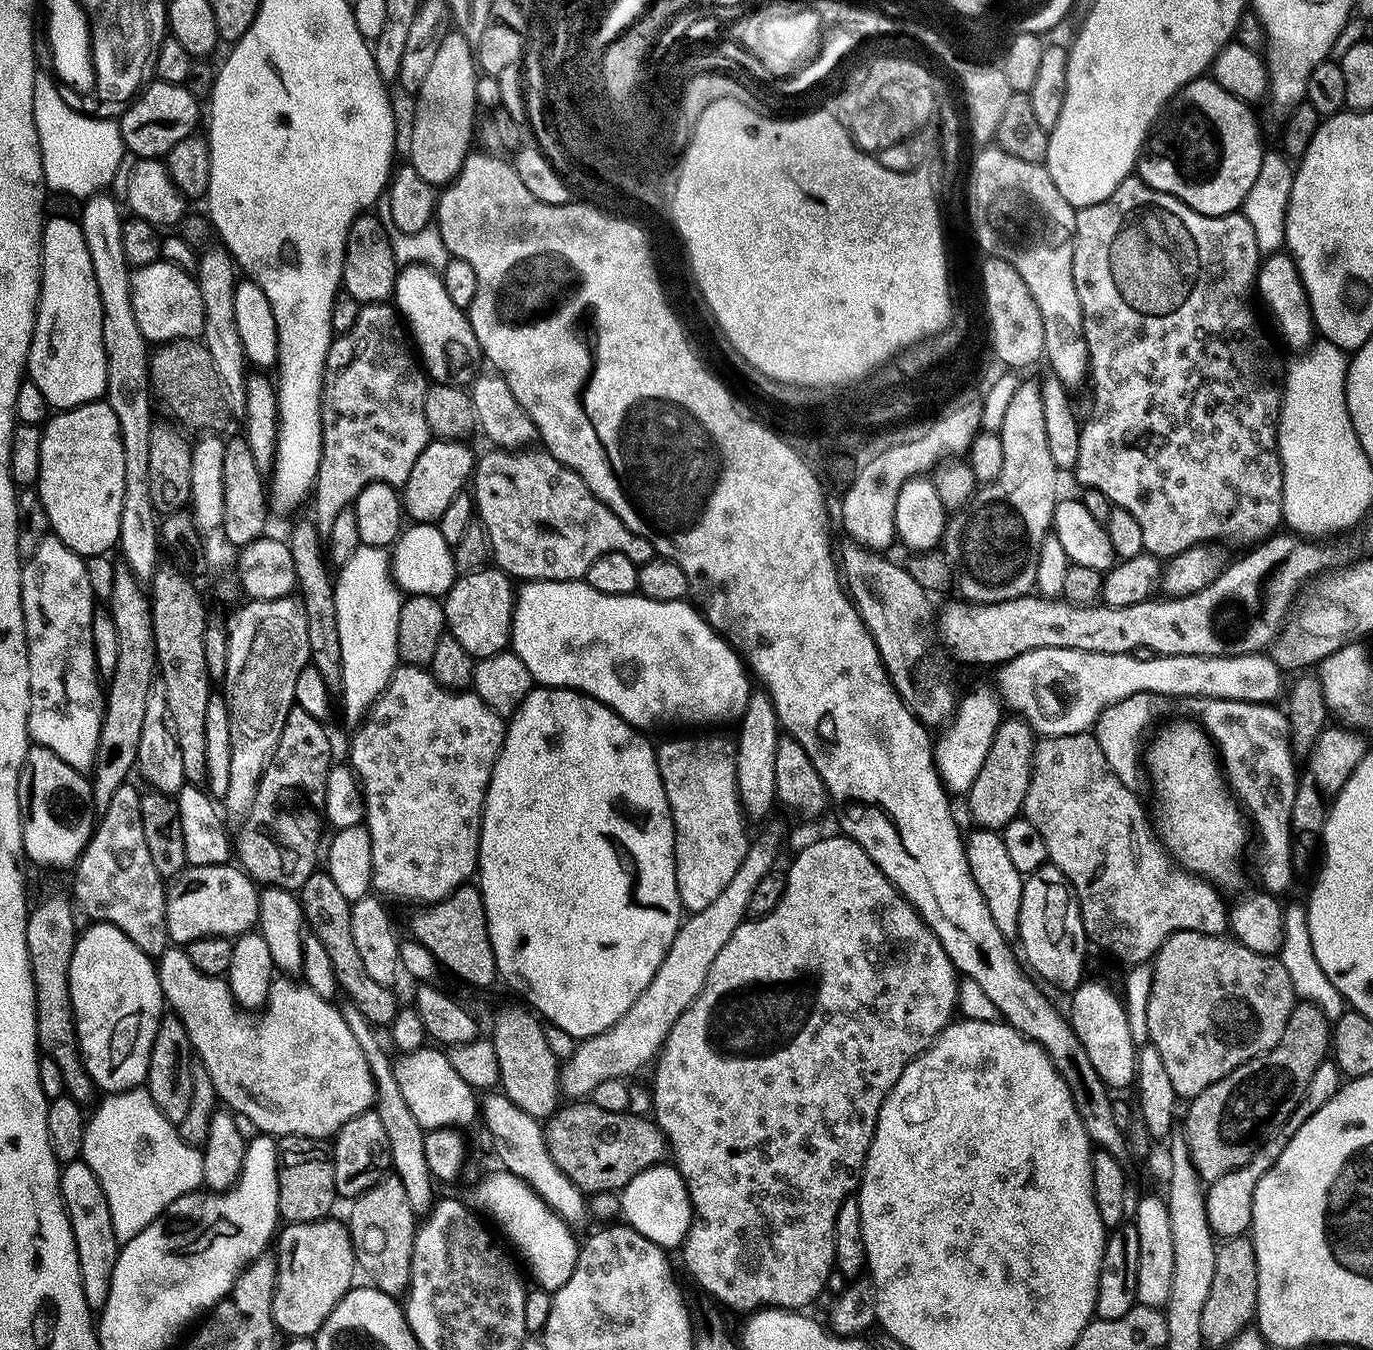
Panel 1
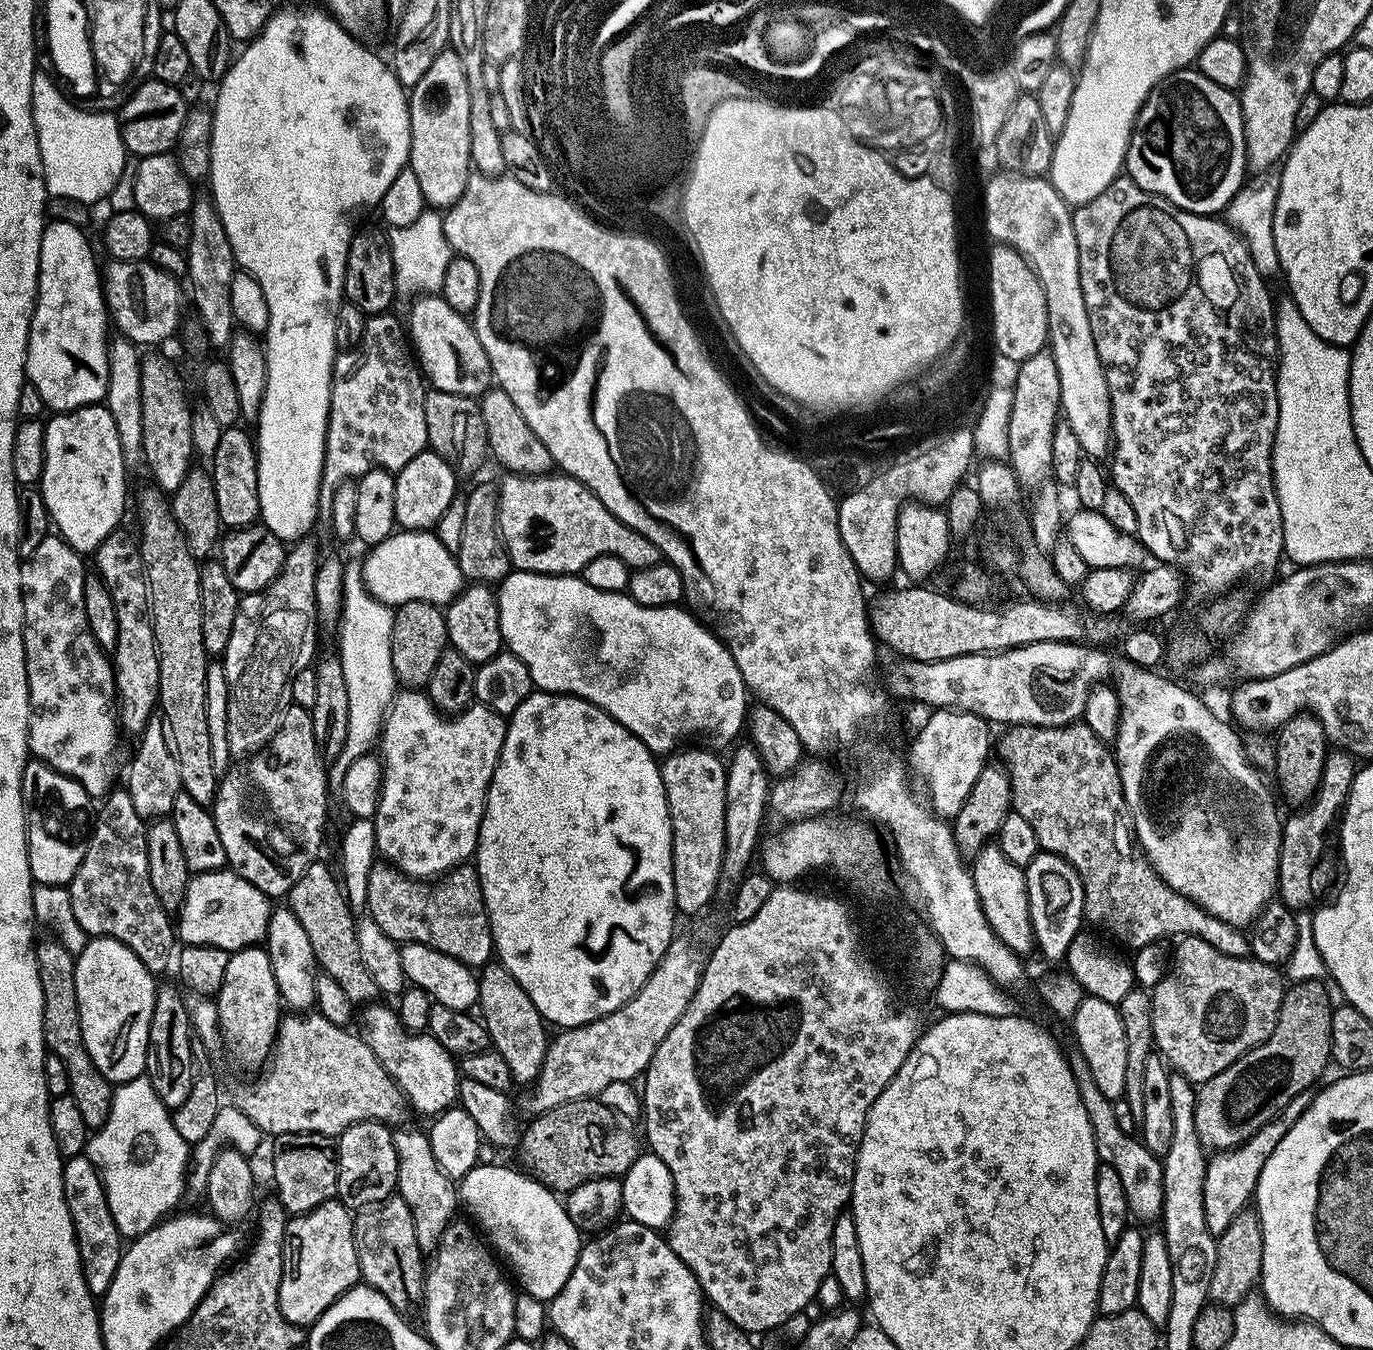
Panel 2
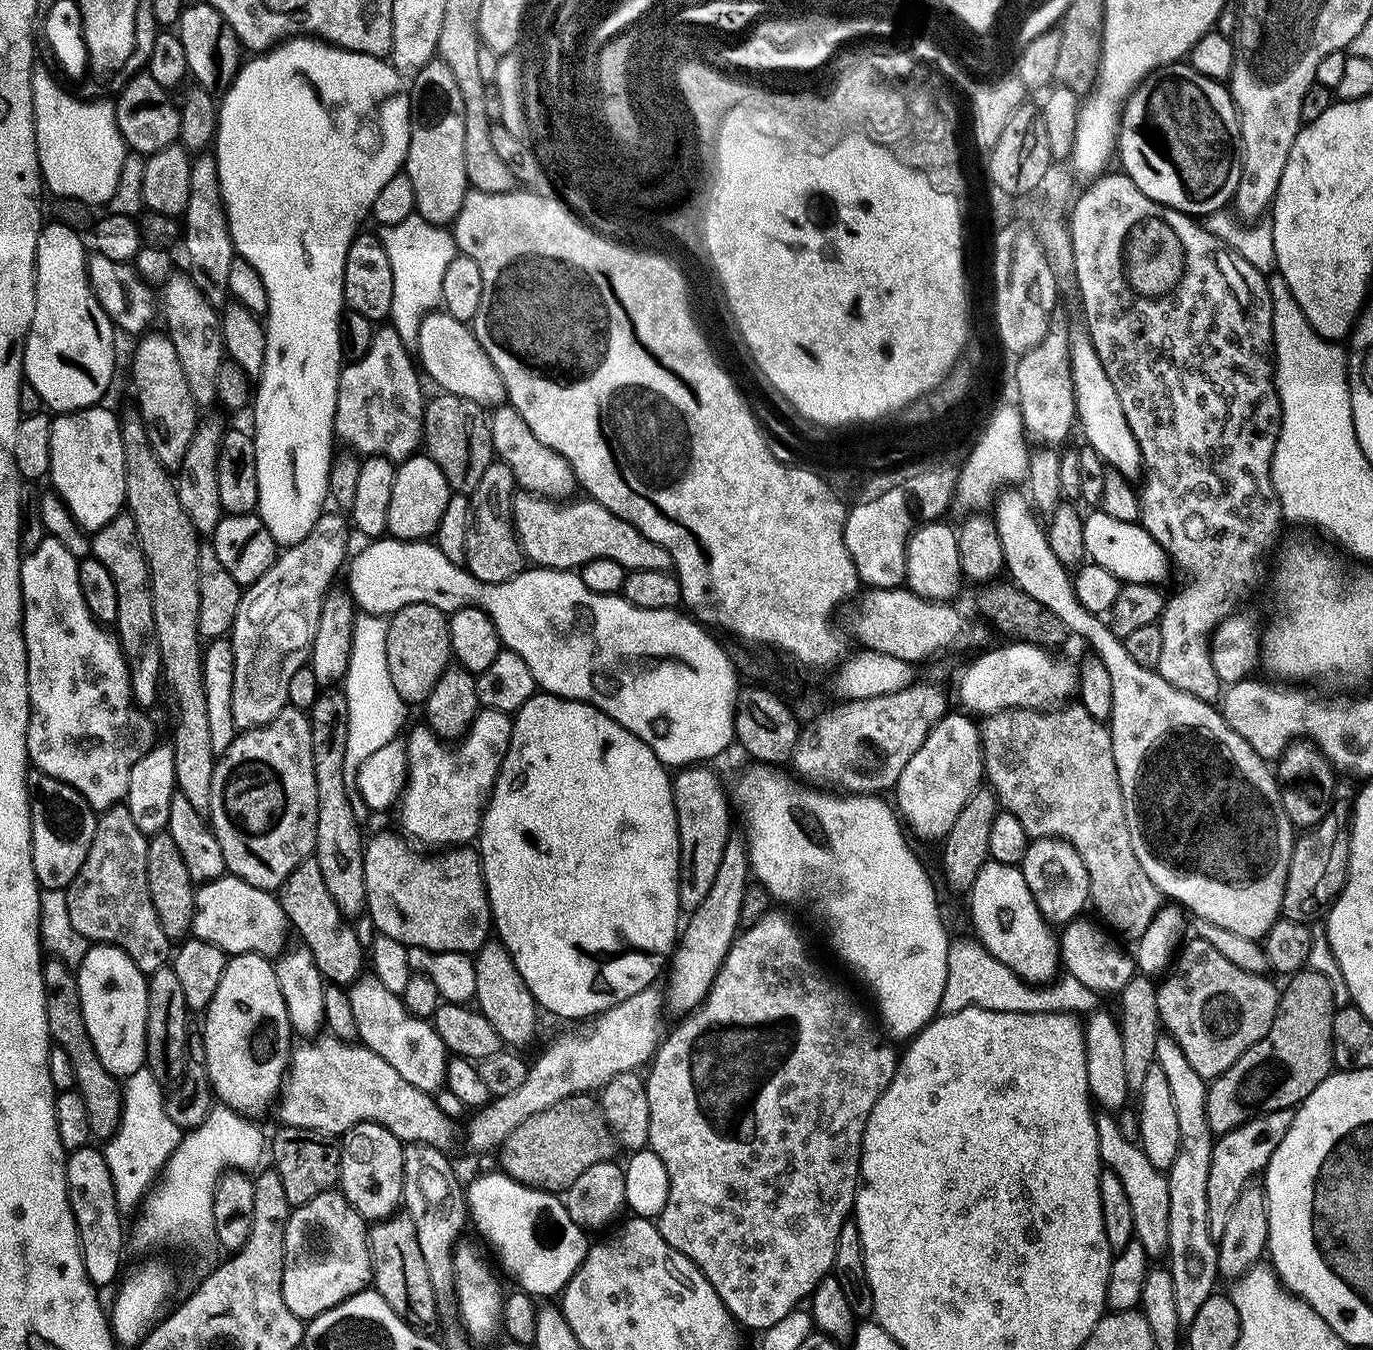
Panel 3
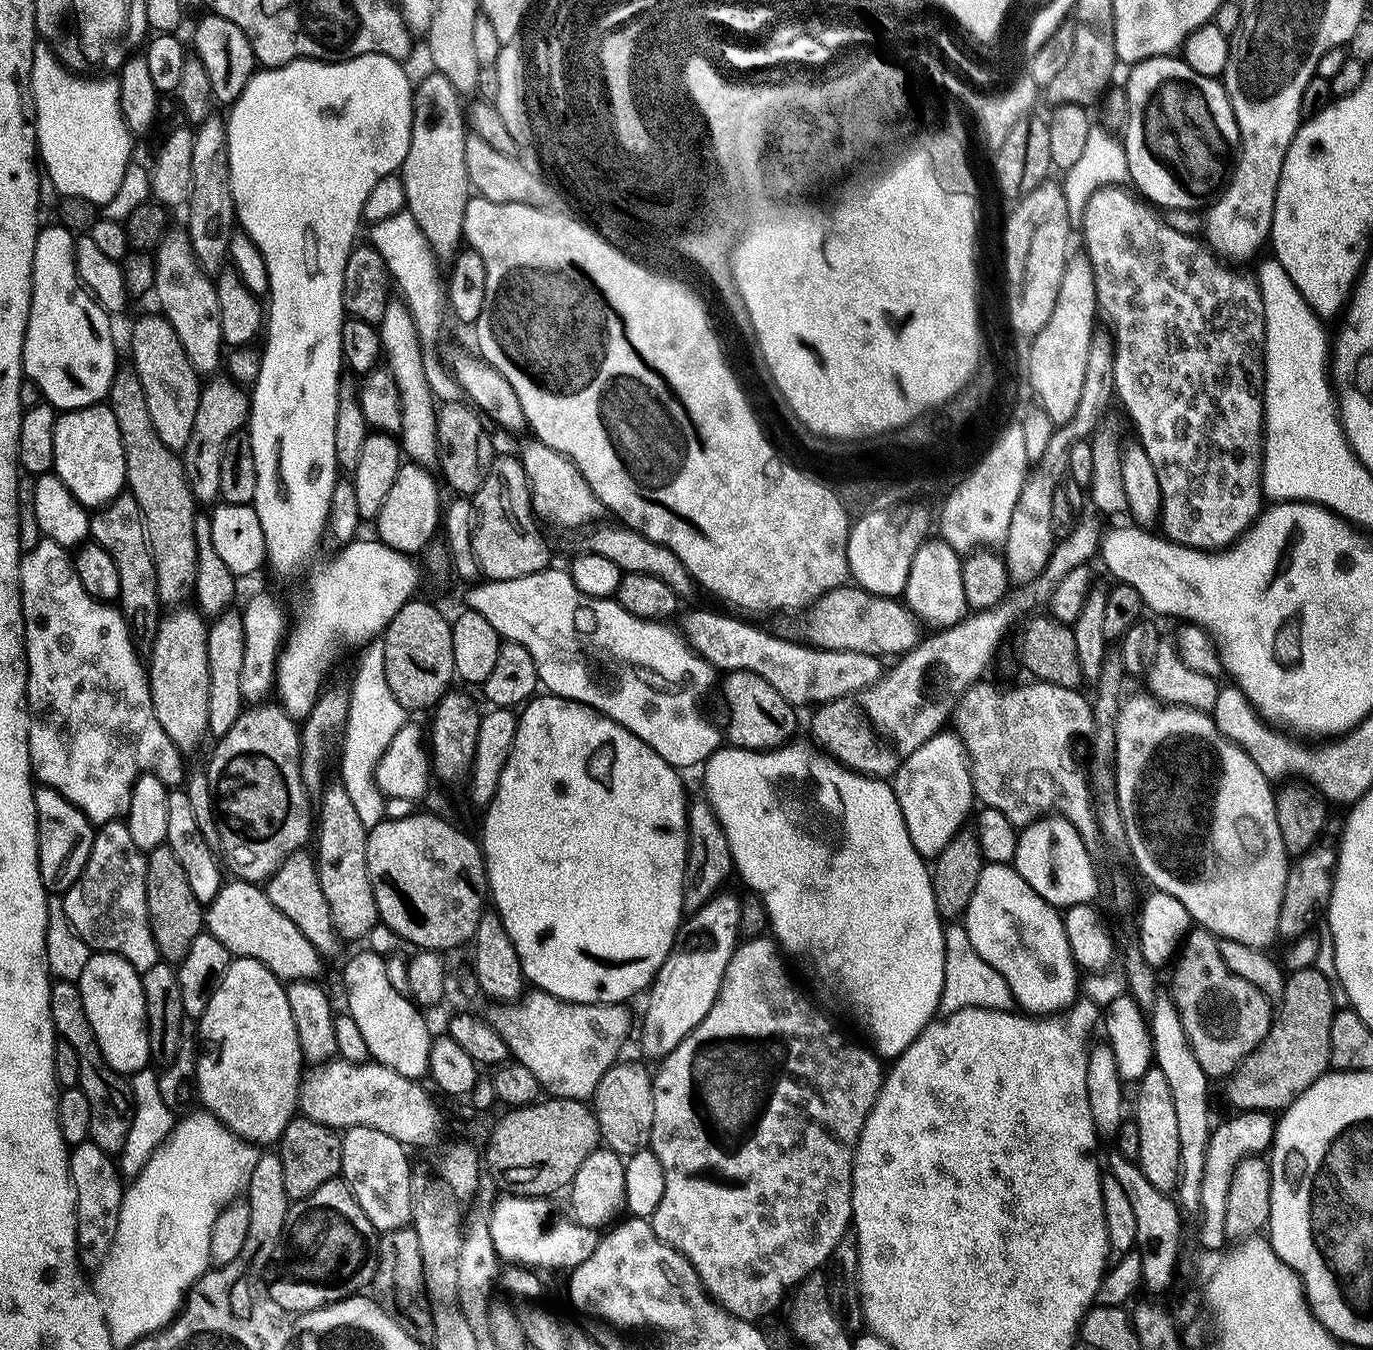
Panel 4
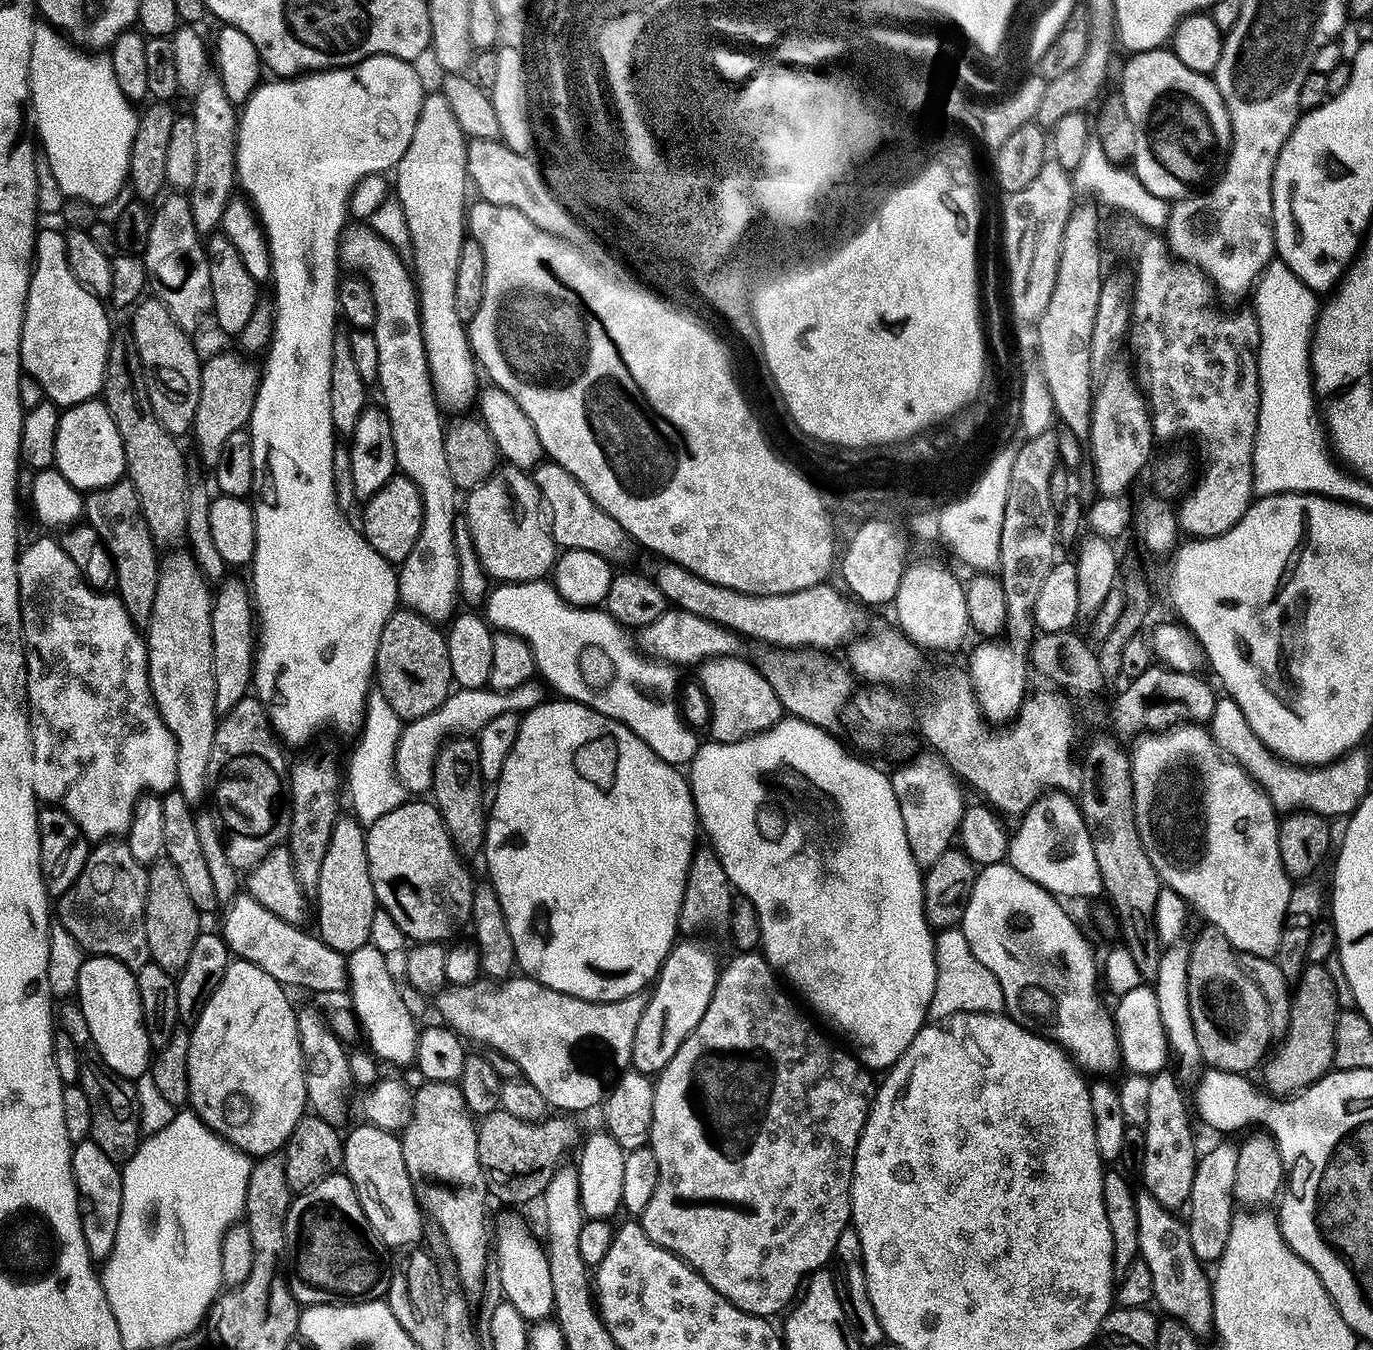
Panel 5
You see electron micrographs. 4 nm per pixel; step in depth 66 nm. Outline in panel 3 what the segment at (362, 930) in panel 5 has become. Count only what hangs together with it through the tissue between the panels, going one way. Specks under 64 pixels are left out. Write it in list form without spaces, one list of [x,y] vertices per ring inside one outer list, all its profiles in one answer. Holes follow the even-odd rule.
[[[328,690],[317,695],[309,709],[311,722],[311,754],[314,762],[315,784],[318,786],[318,829],[315,831],[314,858],[319,862],[322,878],[329,887],[334,902],[347,919],[365,911],[364,837],[358,828],[358,817],[350,800],[345,778],[346,730],[349,707],[343,691]]]

